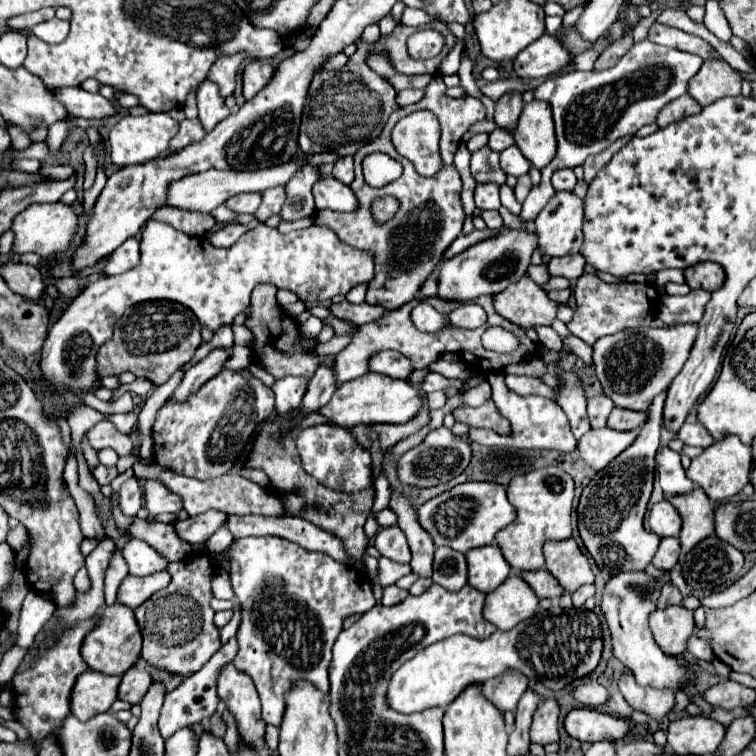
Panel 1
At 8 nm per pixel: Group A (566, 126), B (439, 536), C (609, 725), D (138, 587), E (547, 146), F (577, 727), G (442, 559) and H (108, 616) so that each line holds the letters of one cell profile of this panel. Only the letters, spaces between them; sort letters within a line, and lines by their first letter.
A
B
C F
D
E
G
H

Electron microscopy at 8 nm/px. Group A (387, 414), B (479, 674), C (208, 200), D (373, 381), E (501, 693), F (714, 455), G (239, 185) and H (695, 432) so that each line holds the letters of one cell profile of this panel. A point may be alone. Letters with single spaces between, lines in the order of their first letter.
A D
B
C G
E
F
H

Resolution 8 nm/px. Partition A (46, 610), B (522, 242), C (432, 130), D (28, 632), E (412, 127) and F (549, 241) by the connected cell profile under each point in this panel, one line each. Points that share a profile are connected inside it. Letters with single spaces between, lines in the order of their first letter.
A D
B
C E
F

